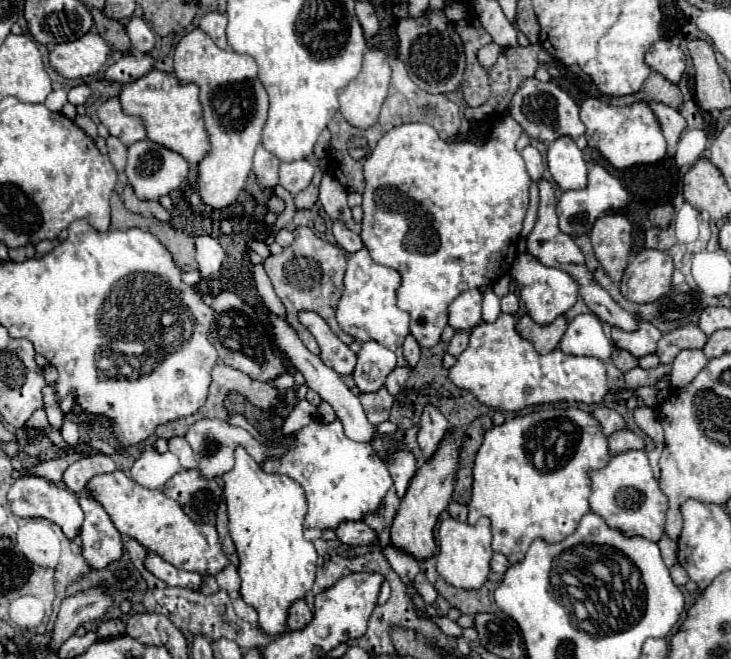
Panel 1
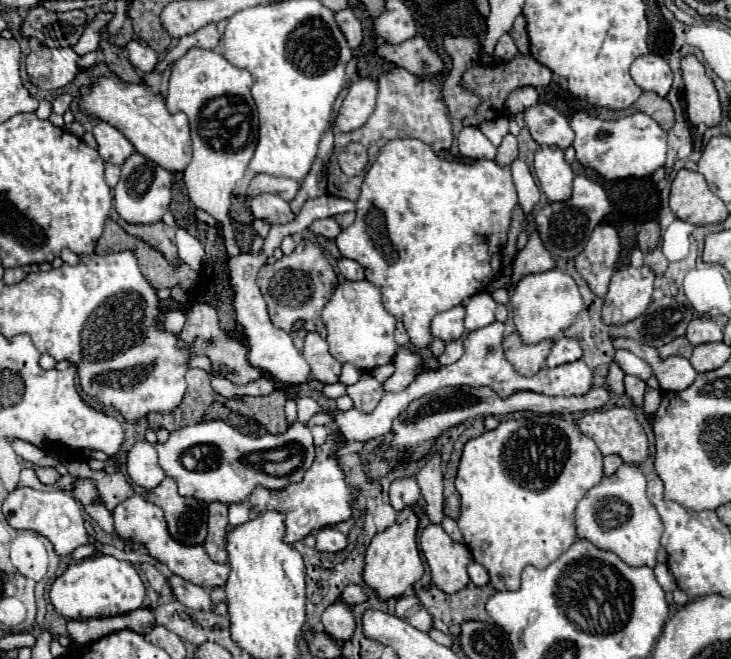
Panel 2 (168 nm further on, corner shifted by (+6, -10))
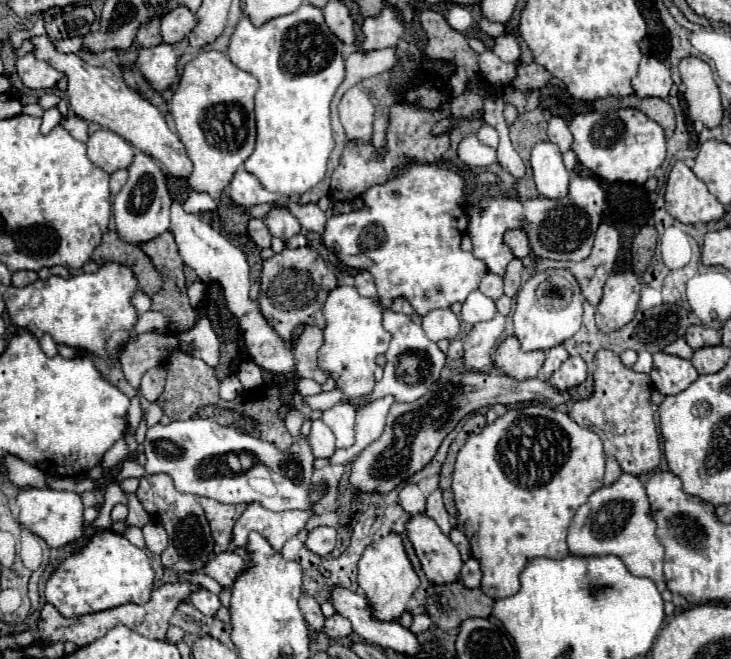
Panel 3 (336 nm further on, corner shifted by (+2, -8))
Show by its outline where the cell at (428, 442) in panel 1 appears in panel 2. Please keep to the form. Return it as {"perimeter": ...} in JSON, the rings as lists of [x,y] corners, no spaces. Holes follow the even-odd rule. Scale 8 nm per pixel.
{"perimeter":[[[434,456],[426,462],[426,466],[416,474],[418,486],[422,488],[422,498],[426,502],[426,516],[430,522],[440,524],[444,514],[444,492],[442,492],[442,460],[440,456]]]}

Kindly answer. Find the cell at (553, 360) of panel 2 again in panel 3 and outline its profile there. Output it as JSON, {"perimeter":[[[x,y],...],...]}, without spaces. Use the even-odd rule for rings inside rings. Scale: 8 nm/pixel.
{"perimeter":[[[562,344],[546,350],[546,362],[544,362],[544,366],[542,366],[544,376],[548,378],[548,376],[550,376],[562,362],[566,362],[566,360],[568,360],[568,352],[566,352],[566,348],[564,348]]]}

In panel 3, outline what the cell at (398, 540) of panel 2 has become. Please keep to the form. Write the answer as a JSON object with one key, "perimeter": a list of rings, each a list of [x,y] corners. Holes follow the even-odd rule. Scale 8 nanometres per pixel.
{"perimeter":[[[390,532],[374,540],[362,554],[358,562],[358,584],[366,592],[372,602],[372,610],[376,610],[376,618],[398,618],[410,600],[410,596],[420,586],[420,578],[414,572],[414,566],[406,554],[402,534]]]}

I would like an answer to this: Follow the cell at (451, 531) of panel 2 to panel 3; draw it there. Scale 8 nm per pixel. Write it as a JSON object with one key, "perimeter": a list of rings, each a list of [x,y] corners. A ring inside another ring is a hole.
{"perimeter":[[[452,528],[450,540],[458,546],[458,550],[460,550],[460,554],[462,554],[462,560],[468,560],[468,558],[470,558],[470,544],[468,544],[468,538],[466,538],[458,528]]]}

